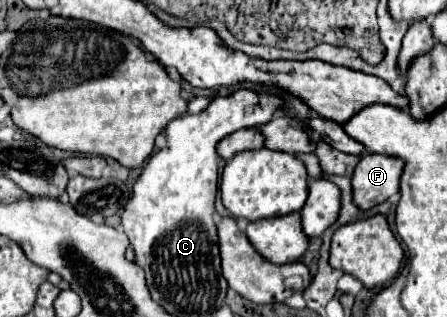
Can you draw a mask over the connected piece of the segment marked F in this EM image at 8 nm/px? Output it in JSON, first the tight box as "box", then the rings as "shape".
{"box":[354,154,404,210],"shape":[[[362,154],[354,176],[354,204],[362,210],[368,210],[376,204],[382,204],[388,196],[398,192],[404,160],[384,156],[384,154]]]}

